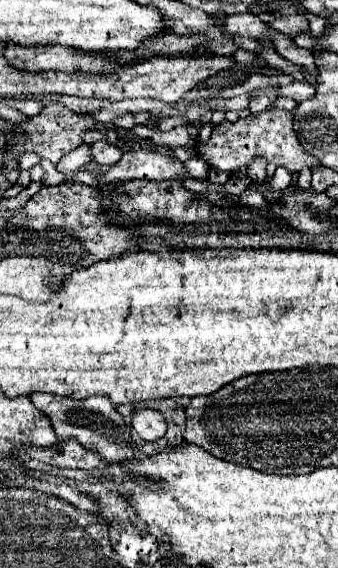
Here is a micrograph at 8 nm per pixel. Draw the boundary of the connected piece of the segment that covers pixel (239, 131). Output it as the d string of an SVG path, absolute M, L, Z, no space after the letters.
M271 108L261 114L249 114L247 118L239 118L237 122L223 120L213 126L213 132L207 142L197 142L197 154L215 170L233 174L243 166L249 166L253 158L265 158L273 166L283 166L289 170L291 176L299 176L303 168L319 168L321 162L313 158L297 140L293 130L293 114L287 110Z

